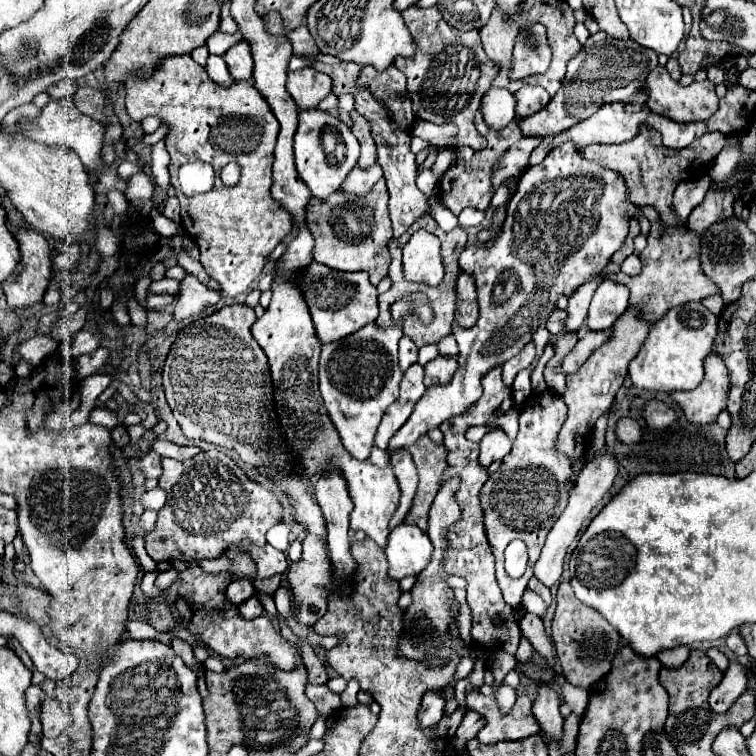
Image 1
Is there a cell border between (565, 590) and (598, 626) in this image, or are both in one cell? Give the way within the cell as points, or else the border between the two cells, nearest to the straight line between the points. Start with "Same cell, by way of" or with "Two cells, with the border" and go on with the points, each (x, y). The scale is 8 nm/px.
Same cell, by way of (583, 611)

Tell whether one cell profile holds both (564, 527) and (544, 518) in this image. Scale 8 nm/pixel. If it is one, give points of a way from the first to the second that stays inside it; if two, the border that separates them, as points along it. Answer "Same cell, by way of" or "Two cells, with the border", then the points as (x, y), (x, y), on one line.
Two cells, with the border (535, 576), (535, 562), (540, 558), (548, 533), (552, 530), (554, 523), (556, 523), (558, 517), (564, 512), (565, 506), (568, 504), (569, 492)

